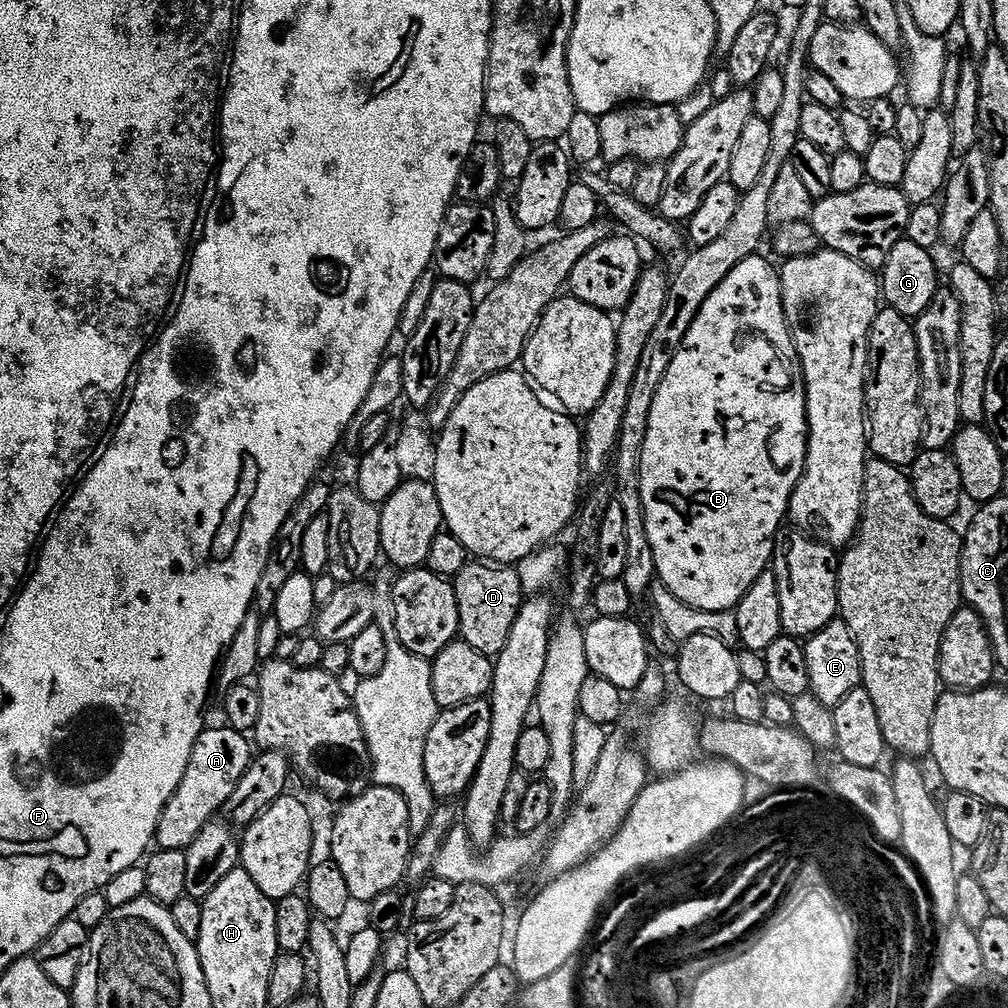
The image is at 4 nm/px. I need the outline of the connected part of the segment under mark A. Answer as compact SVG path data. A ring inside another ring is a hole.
M205 727L194 742L186 774L178 786L177 792L180 796L175 793L168 799L156 825L154 840L161 849L178 851L188 848L194 842L195 835L202 830L202 826L227 805L228 799L234 794L236 783L244 777L246 770L252 765L253 741L249 737L247 740L239 727L225 727Z

